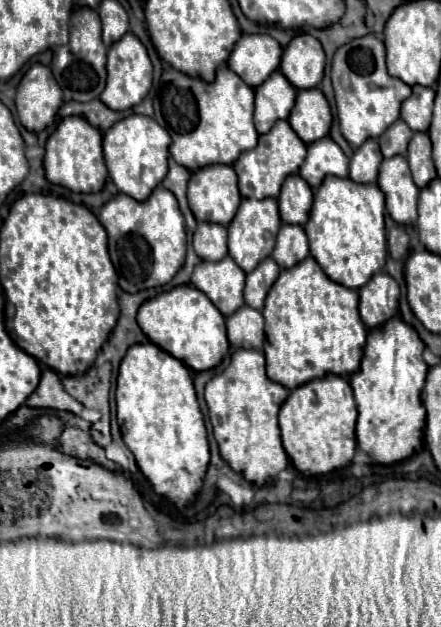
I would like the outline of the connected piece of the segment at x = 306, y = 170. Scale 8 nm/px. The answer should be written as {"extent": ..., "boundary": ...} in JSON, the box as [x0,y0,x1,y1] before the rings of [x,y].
{"extent":[299,136,349,190],"boundary":[[[327,136],[307,146],[307,158],[299,170],[299,176],[315,190],[327,176],[347,178],[349,158],[343,150]]]}

